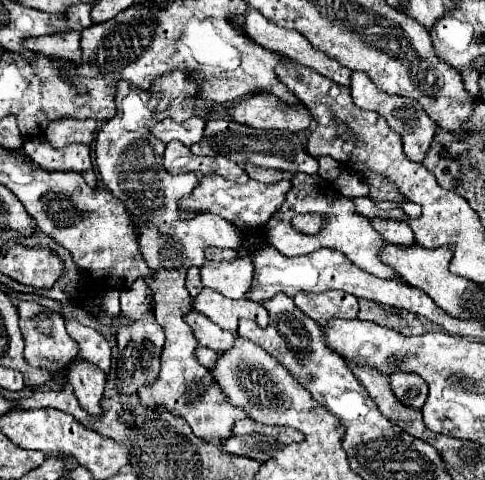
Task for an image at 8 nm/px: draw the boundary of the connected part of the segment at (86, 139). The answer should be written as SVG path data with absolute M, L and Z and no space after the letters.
M61 118L49 124L45 130L45 138L53 146L69 146L73 142L91 146L93 142L93 130L97 130L97 122L93 118L89 120L73 120L73 118Z

